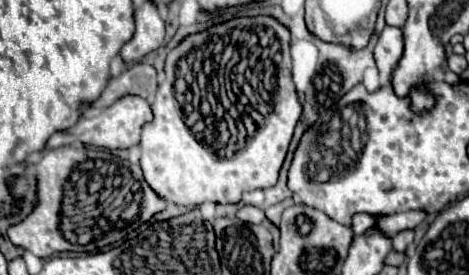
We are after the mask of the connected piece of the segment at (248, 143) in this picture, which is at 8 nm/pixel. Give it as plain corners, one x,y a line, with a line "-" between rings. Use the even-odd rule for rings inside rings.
244,16
244,18
232,18
228,22
210,26
204,32
196,32
186,36
182,42
178,42
166,56
166,80
158,86
156,92
156,100
152,104
152,112
154,118
152,122
146,122
142,126
142,140
140,140
140,150
142,150
142,158
140,158
140,166
144,172
146,182
152,186
152,190
162,196
168,202
174,202
178,206
188,206
194,208
206,200
212,202
222,202
222,204
236,204
242,196
242,192
246,190
256,190
256,188
270,188
276,184
278,180
278,172
280,166
286,158
288,152
288,144
292,140
296,122
302,114
302,104
296,96
296,88
292,82
292,58
290,58
290,30
278,22
272,16
-
200,48
208,48
210,54
210,66
212,66
212,74
232,74
230,78
236,78
236,90
240,90
240,94
248,96
246,102
246,110
254,116
256,120
256,130
254,134
244,136
242,132
234,132
230,134
228,142
224,142
222,138
206,138
204,136
204,126
186,126
184,120
184,112
180,110
180,104
174,96
174,80
176,80
176,68
178,68
178,60
186,58
194,52
198,52

